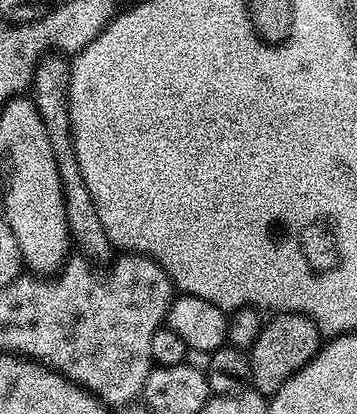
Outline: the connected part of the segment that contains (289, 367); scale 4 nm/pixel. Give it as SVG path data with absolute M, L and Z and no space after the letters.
M275 313L274 318L265 323L256 336L248 353L250 356L250 381L253 389L267 396L273 396L304 364L308 364L317 356L324 342L324 335L318 325L303 314Z

